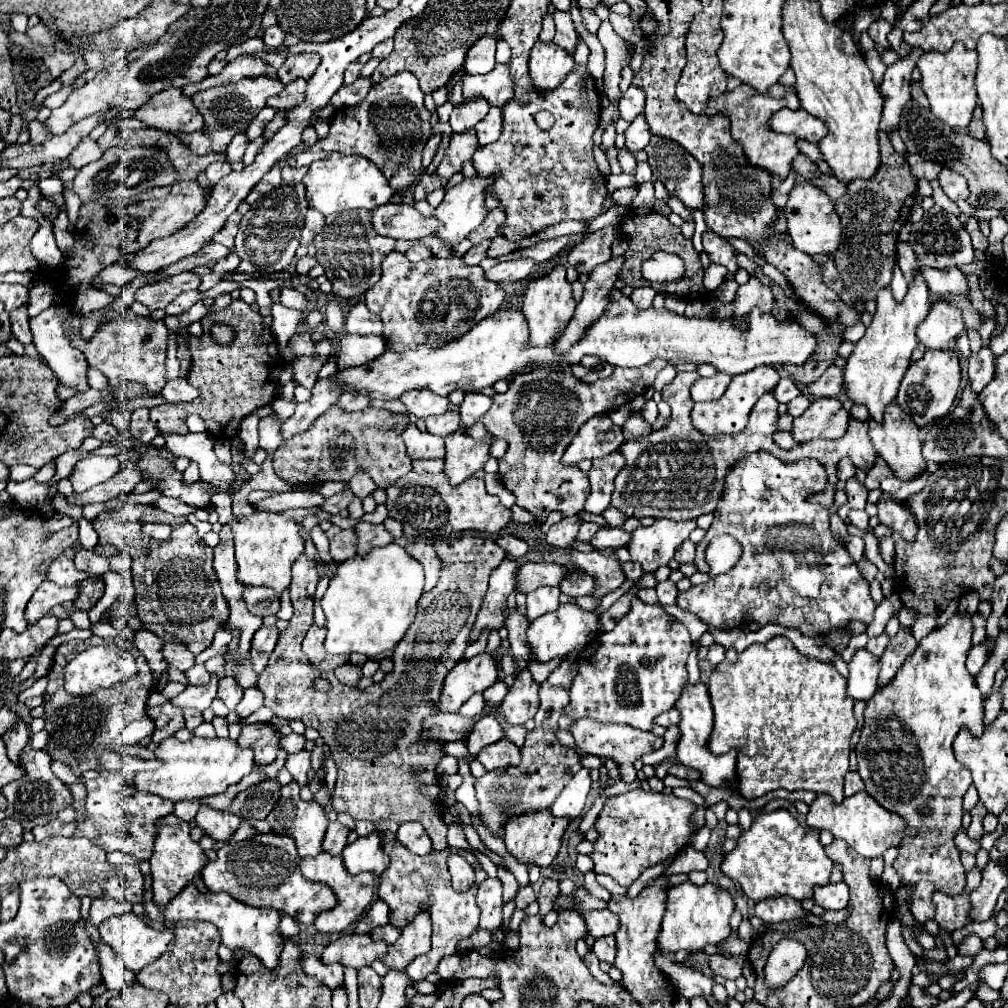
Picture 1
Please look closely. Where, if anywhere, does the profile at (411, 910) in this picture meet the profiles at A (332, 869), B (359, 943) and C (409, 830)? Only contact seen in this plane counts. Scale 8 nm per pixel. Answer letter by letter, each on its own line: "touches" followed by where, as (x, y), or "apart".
A: touches (375, 887)
B: apart
C: touches (410, 850)

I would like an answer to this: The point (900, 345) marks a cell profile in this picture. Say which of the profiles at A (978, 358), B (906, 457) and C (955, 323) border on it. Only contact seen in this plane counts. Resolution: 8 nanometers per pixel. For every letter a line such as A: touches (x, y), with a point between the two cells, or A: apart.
A: apart
B: touches (883, 413)
C: touches (919, 325)

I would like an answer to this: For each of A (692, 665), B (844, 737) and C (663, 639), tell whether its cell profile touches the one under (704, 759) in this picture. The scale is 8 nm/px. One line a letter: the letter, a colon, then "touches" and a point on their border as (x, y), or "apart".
A: touches (695, 683)
B: touches (711, 732)
C: touches (679, 693)

